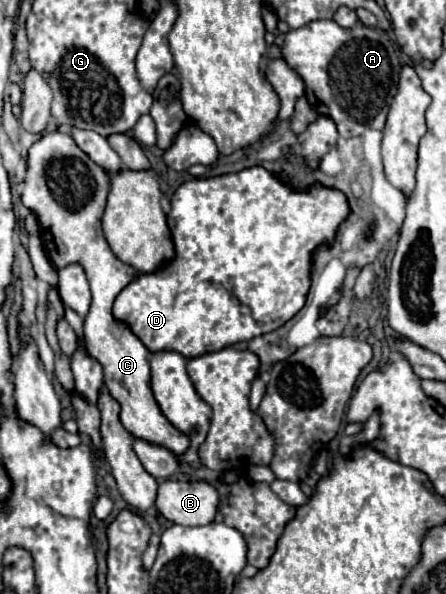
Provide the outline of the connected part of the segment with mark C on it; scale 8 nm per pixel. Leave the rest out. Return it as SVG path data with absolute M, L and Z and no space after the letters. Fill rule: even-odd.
M52 131L46 133L44 137L40 137L30 149L28 149L28 161L26 161L26 177L22 181L22 203L36 215L38 223L40 223L40 237L44 241L44 249L50 257L50 261L60 269L68 263L80 263L86 269L86 277L92 289L92 305L88 315L84 317L84 339L86 339L86 349L88 353L100 361L100 365L104 367L104 385L110 391L110 395L120 403L122 411L120 411L120 421L124 425L124 429L142 441L148 441L152 445L160 445L170 449L176 457L186 453L186 447L190 447L190 439L180 433L178 429L174 429L170 425L170 421L162 415L152 389L150 389L150 363L148 363L148 355L150 351L142 345L142 341L120 321L116 321L112 317L112 303L116 299L116 295L134 279L136 269L122 263L110 249L110 245L106 243L104 235L102 235L102 213L106 207L106 195L110 189L110 177L108 173L98 167L84 151L80 151L74 143L74 139L66 133L60 131Z

